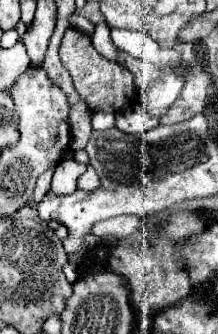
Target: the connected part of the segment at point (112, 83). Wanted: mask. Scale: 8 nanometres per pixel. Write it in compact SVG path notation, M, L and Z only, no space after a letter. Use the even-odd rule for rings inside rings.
M68 27L62 43L60 43L60 61L62 65L68 69L72 83L76 87L76 91L80 93L80 97L86 101L88 109L94 111L108 111L108 113L116 113L122 107L130 107L136 101L136 85L134 85L134 73L120 67L114 61L104 59L92 45L90 37L80 33L74 27Z

